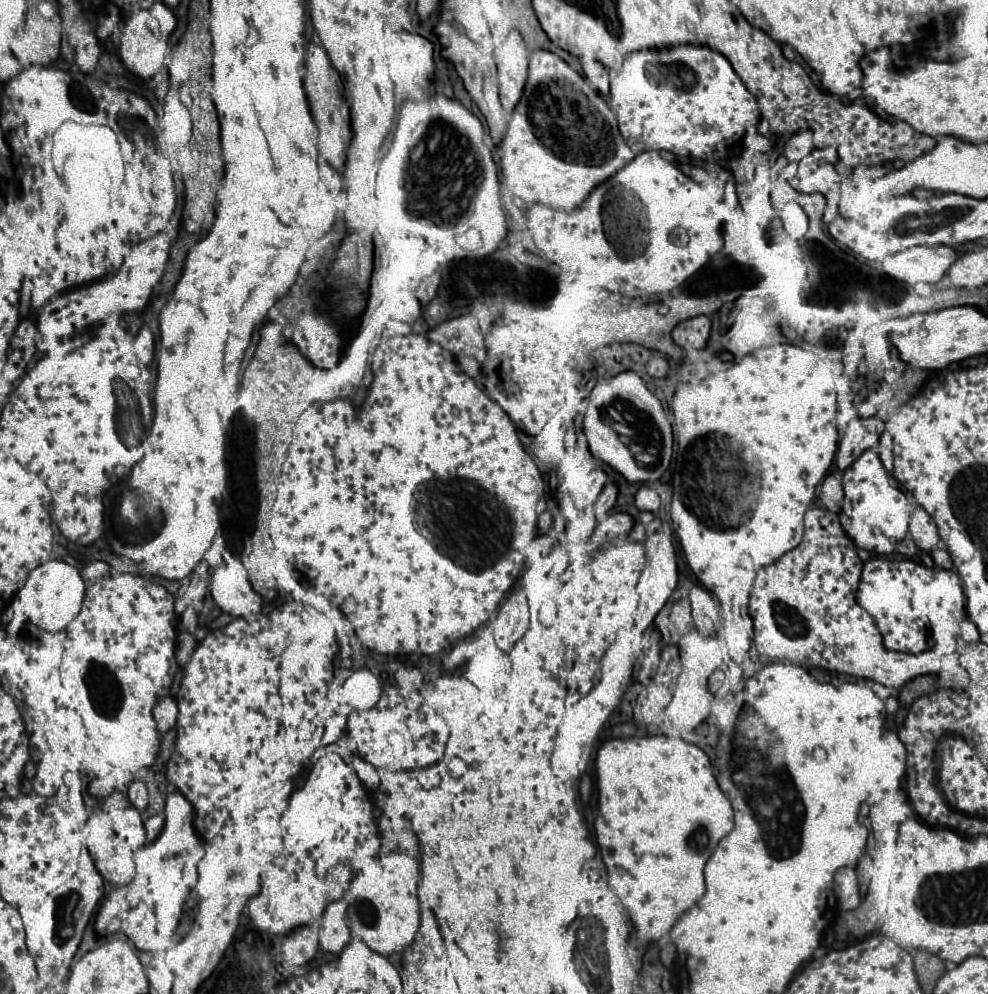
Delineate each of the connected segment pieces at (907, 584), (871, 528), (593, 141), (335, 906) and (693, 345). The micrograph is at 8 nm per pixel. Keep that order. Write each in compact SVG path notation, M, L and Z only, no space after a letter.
M870 557L864 563L856 599L874 617L880 633L884 635L884 647L902 653L922 653L928 649L928 635L931 633L928 617L948 617L948 615L965 617L964 591L960 587L958 575L954 571L944 571L944 569L932 571L914 561L890 561L886 557Z
M862 453L860 459L844 471L844 493L846 501L840 511L840 523L846 535L860 549L874 551L878 555L894 553L908 535L910 503L900 487L892 487L892 481L876 453Z
M542 49L532 51L530 55L528 83L508 119L504 139L500 141L500 153L502 183L508 191L512 191L522 201L544 203L552 209L564 211L572 211L574 207L578 207L598 183L614 175L626 161L634 159L636 155L632 147L624 141L606 97L598 95L598 91L594 91L594 87L568 63L564 63L554 53Z
M346 899L332 901L326 911L322 913L318 925L320 925L320 943L324 951L340 953L350 943L350 929L346 925Z
M694 317L682 321L674 329L674 341L684 349L700 349L708 337L708 331L710 331L708 317Z

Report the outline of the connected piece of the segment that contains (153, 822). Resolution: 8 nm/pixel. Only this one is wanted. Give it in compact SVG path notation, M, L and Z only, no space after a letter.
M152 815L146 819L144 827L146 827L146 839L148 841L154 841L154 837L160 833L162 829L162 823L164 823L164 817L162 815Z

